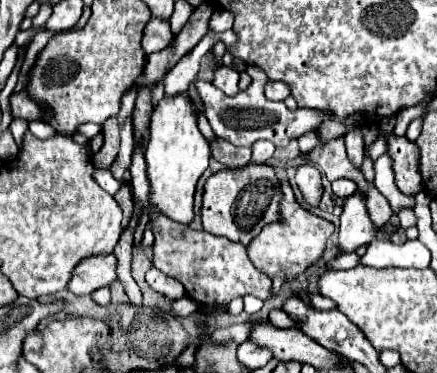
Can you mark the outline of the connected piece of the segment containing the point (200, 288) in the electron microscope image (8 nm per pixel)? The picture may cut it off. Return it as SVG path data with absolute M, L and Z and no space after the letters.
M159 216L155 222L153 252L153 266L163 274L179 280L185 286L187 296L203 308L225 306L233 298L245 294L253 294L265 300L267 292L271 290L271 280L251 264L243 244L231 242L223 236L207 234L205 230L195 232L187 224L179 224L167 216Z

